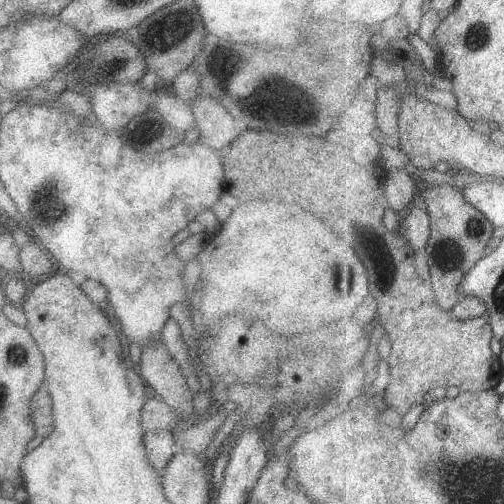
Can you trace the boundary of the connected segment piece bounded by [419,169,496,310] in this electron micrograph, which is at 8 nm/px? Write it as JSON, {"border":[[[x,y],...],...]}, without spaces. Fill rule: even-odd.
{"border":[[[457,169],[451,174],[451,179],[446,185],[429,187],[419,194],[419,199],[428,205],[432,222],[426,257],[429,272],[433,274],[433,290],[437,294],[441,310],[449,310],[457,304],[457,298],[461,294],[461,282],[473,266],[490,253],[489,241],[496,231],[485,213],[465,200],[464,185],[476,179],[469,173]]]}

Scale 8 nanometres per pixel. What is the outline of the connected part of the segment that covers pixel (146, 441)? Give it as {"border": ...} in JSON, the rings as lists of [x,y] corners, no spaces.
{"border":[[[143,431],[142,443],[144,452],[149,464],[156,470],[167,466],[177,448],[175,441],[169,432],[161,431]]]}

